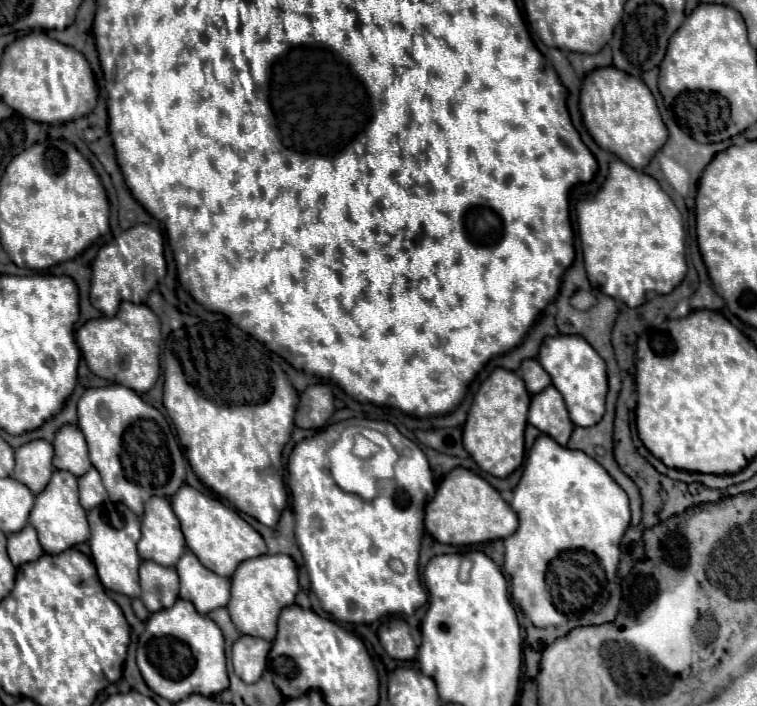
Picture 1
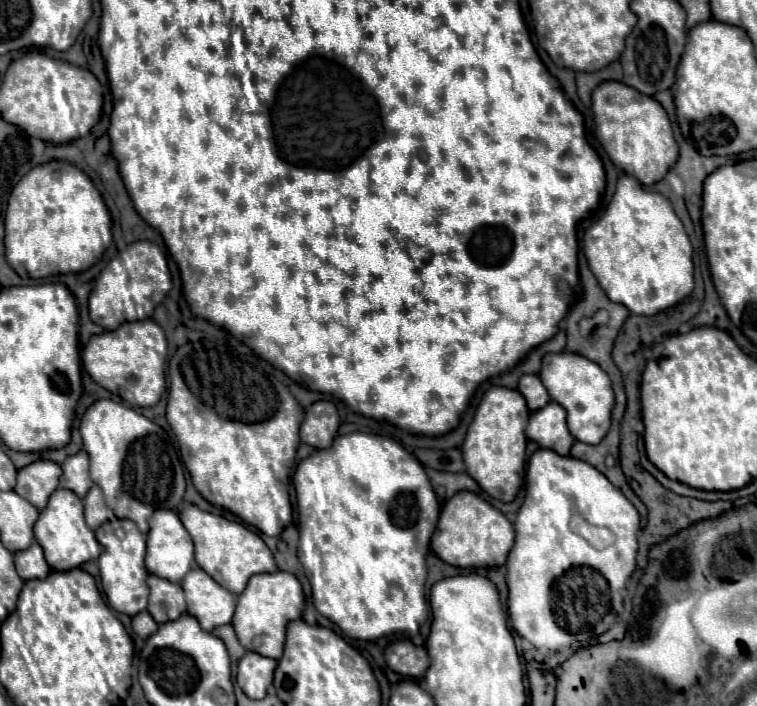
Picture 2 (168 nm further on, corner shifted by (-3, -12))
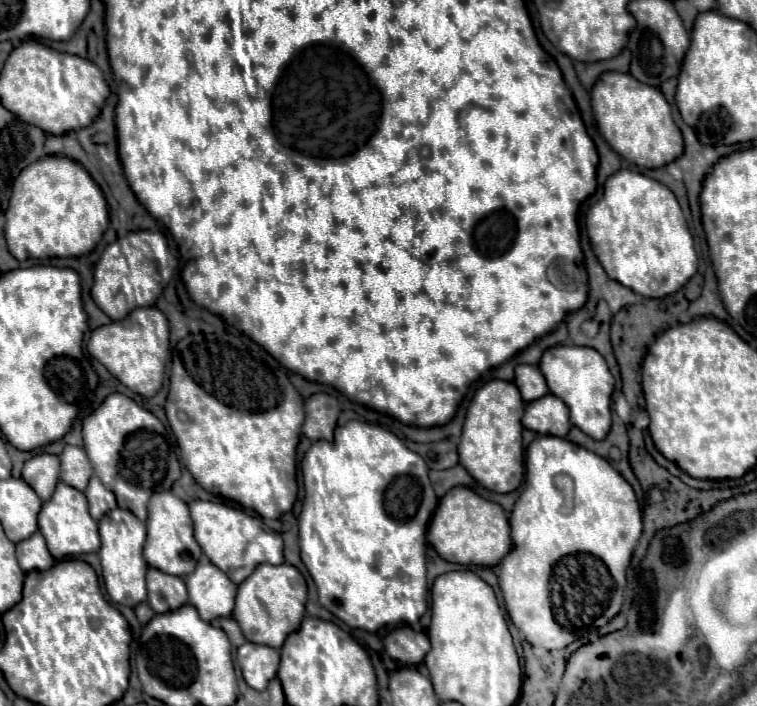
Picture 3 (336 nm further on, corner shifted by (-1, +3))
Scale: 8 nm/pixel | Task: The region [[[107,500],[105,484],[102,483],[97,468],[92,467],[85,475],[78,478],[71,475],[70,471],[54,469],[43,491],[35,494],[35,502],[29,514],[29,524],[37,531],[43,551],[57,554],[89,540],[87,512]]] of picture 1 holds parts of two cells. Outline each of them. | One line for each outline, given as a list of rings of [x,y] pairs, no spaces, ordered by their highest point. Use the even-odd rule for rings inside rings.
[[[92,467],[85,475],[77,478],[79,485],[79,500],[85,511],[107,502],[108,496],[105,484],[97,468]]]
[[[54,469],[43,491],[35,494],[35,502],[30,510],[29,524],[37,531],[38,541],[45,553],[57,554],[75,548],[78,543],[89,540],[90,530],[87,512],[80,504],[79,485],[70,471]]]

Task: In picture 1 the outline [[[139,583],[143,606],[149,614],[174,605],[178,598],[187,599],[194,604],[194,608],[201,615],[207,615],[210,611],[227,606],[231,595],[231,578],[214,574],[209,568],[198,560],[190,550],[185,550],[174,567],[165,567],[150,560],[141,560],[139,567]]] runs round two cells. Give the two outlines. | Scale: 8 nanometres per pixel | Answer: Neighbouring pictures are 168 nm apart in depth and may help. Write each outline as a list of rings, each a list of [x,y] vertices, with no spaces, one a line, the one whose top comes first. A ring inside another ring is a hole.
[[[185,550],[174,566],[179,578],[179,598],[187,599],[201,615],[227,606],[231,578],[214,574],[190,550]]]
[[[141,560],[139,583],[139,598],[149,614],[172,607],[179,598],[179,578],[174,567]]]

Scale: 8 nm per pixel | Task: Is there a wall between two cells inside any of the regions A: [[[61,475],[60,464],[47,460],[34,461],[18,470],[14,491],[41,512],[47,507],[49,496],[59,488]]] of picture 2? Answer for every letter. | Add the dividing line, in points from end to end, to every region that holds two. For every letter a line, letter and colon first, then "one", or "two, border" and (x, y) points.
A: one

